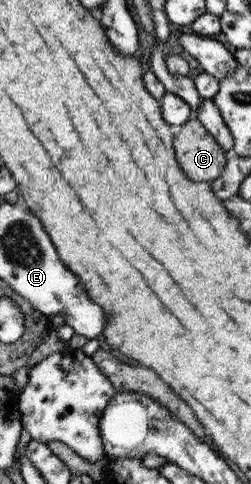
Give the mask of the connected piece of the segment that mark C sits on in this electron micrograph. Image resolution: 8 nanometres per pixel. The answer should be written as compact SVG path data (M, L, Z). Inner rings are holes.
M197 118L175 130L173 144L177 160L190 180L211 182L222 174L227 152Z

